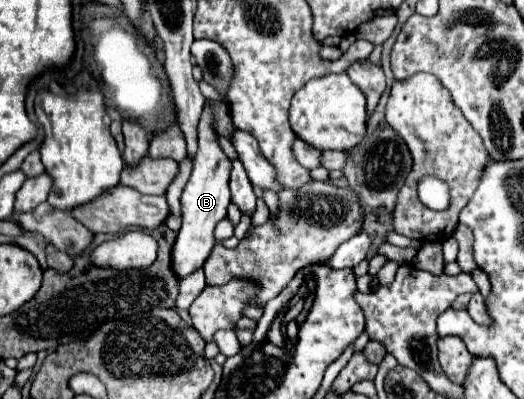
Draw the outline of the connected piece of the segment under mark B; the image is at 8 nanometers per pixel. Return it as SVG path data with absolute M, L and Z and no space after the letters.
M205 106L201 114L201 122L197 126L199 132L199 146L193 158L193 170L191 178L183 190L181 196L181 214L183 214L183 226L177 234L177 240L171 250L171 268L177 274L177 278L185 278L193 274L195 270L203 268L205 260L211 254L211 248L215 246L215 236L213 230L219 220L227 216L227 206L231 202L229 196L229 172L231 172L231 162L225 156L225 152L219 148L217 138L215 138L215 128L213 128L213 116L209 106Z

